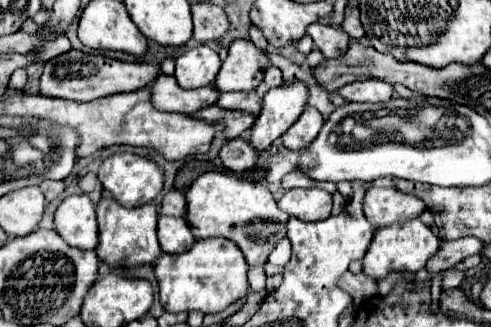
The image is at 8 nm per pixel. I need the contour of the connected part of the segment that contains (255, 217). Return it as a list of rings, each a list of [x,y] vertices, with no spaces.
[[[204,172],[186,192],[186,202],[186,220],[194,238],[224,236],[236,242],[244,252],[248,266],[266,264],[272,248],[286,236],[286,222],[290,216],[280,212],[272,192],[258,182],[236,178],[224,172]]]

